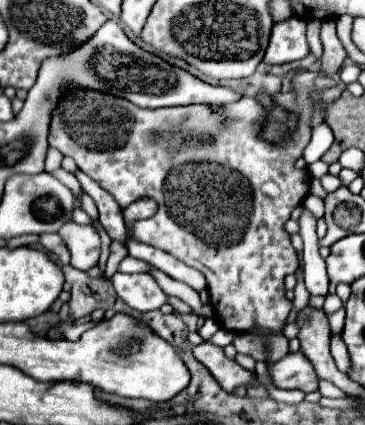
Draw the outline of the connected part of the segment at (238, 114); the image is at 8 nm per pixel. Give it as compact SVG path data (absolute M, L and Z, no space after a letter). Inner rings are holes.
M335 20L323 22L321 26L322 73L300 71L293 79L293 90L297 94L295 110L289 110L297 116L297 128L283 136L281 142L267 142L263 134L263 122L267 118L265 106L255 98L241 98L239 102L225 106L169 106L169 108L139 108L125 98L105 94L99 90L73 90L63 102L59 102L51 112L49 126L49 146L57 148L61 154L71 156L87 176L91 176L103 190L107 190L115 202L125 208L141 196L151 196L157 200L159 210L153 218L137 220L131 224L131 234L137 242L151 244L161 248L191 268L197 268L207 278L207 290L211 296L211 306L215 320L223 330L237 334L253 332L259 328L269 330L261 334L265 340L267 360L271 366L289 352L289 340L283 336L285 322L293 308L291 300L285 296L283 278L297 270L297 252L291 246L289 234L283 230L283 224L289 220L293 208L297 208L311 186L311 176L307 168L297 168L297 158L303 156L303 150L311 138L311 116L315 106L315 96L321 90L315 88L317 78L327 78L339 72L345 50L335 34Z

